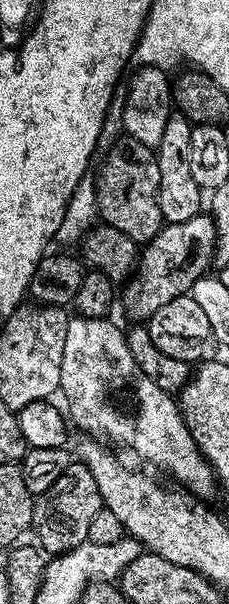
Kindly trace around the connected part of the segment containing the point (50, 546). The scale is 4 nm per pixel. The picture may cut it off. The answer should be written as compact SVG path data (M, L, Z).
M71 463L48 491L37 494L32 526L32 533L38 536L37 544L50 555L71 552L87 540L92 519L102 507L100 487L92 477L92 471L84 464Z

